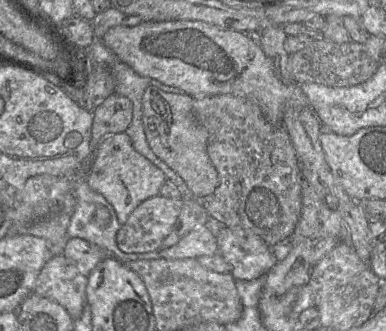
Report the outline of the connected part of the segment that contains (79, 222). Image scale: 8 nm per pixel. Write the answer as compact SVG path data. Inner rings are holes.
M77 202L67 229L69 238L94 238L94 231L100 234L107 234L113 227L113 236L116 241L116 234L122 225L118 222L114 209L110 209L112 219L109 214L109 223L105 227L101 227L96 223L96 209L97 204L95 203Z

